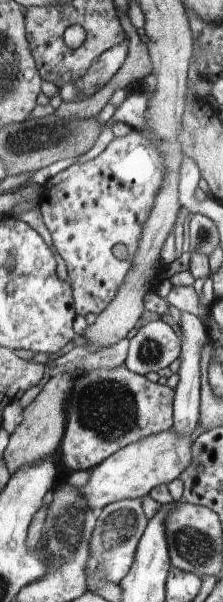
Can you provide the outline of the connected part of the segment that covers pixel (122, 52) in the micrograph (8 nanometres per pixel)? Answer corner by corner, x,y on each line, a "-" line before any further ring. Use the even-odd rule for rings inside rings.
127,39
125,43
108,48
96,59
87,76
75,84
75,87
78,87
81,93
85,93
85,97
91,97
101,87
104,87
121,71
121,67
127,61
129,43
130,41

